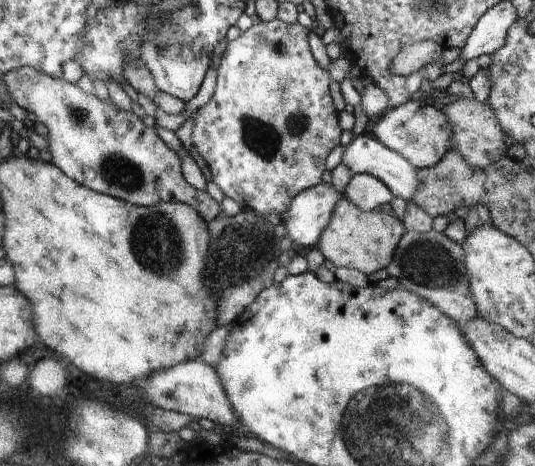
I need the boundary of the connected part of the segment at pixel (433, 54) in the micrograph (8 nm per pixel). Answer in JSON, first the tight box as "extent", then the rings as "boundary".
{"extent":[391,41,443,77],"boundary":[[[422,41],[413,45],[404,44],[391,62],[391,71],[401,77],[406,77],[426,64],[438,63],[443,49],[434,41]]]}

